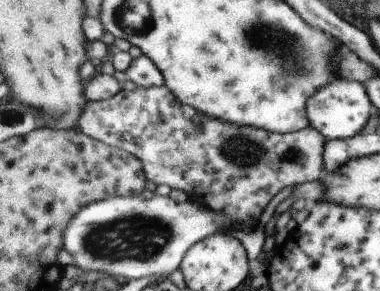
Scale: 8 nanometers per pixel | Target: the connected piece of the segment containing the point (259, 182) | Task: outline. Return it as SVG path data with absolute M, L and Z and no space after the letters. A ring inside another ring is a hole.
M135 86L135 89L121 90L115 97L105 101L88 101L81 113L78 129L93 139L111 147L119 147L137 157L151 187L165 184L171 189L179 189L186 193L190 201L225 215L227 219L243 225L243 229L255 227L263 207L277 191L318 180L323 174L322 154L326 139L315 128L307 126L299 131L281 134L219 121L196 112L189 105L180 104L165 86L149 89Z

